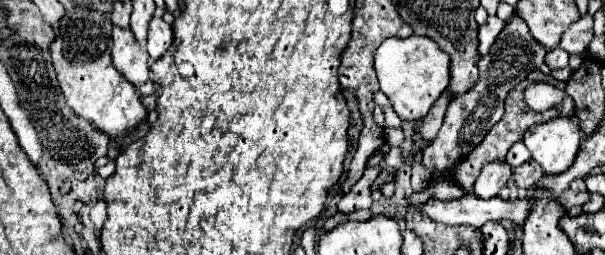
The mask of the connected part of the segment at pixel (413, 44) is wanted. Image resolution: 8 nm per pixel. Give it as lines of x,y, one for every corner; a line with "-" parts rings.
408,36
408,38
386,38
376,54
374,68
380,80
380,90
392,102
394,112
402,120
422,120
432,104
440,98
450,82
450,58
432,42
432,38
424,36

